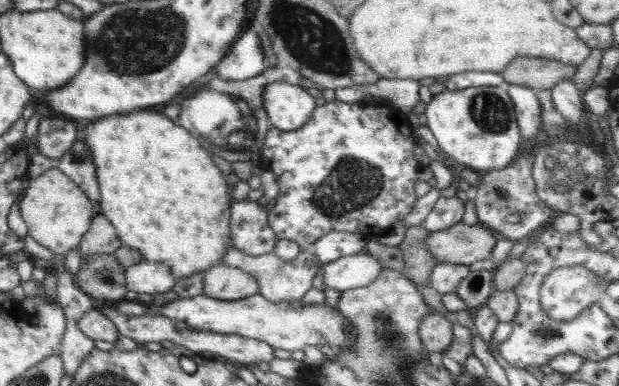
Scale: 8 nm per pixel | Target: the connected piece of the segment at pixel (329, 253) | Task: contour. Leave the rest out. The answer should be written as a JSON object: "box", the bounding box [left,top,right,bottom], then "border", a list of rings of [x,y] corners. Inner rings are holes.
{"box":[312,231,368,264],"border":[[[330,231],[314,242],[312,252],[320,264],[327,264],[340,257],[362,252],[367,242],[368,239],[360,233]]]}

